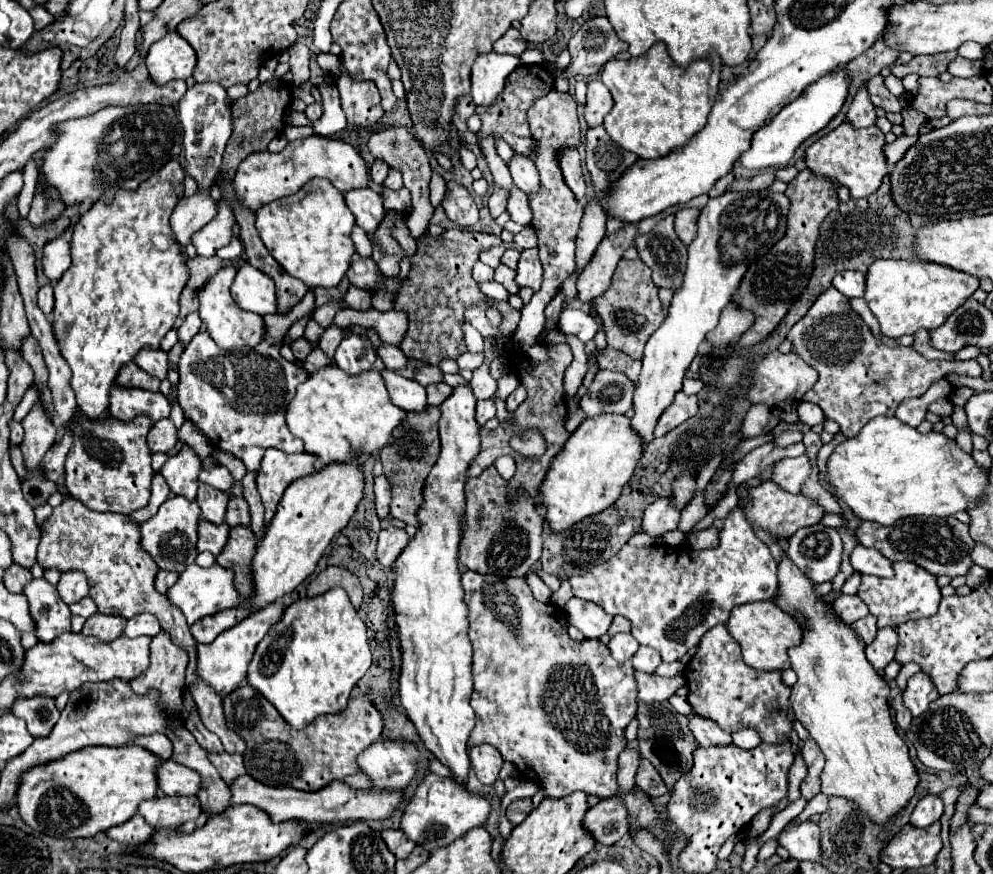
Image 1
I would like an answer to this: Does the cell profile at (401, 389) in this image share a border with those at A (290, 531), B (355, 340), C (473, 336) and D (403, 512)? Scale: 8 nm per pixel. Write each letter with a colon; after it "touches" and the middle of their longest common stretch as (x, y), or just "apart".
A: touches (344, 460)
B: touches (349, 372)
C: apart
D: touches (399, 425)

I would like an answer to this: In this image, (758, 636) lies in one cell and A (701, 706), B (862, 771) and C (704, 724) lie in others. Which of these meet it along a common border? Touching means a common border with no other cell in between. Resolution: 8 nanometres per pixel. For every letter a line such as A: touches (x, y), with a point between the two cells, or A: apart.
A: touches (756, 668)
B: touches (799, 625)
C: apart

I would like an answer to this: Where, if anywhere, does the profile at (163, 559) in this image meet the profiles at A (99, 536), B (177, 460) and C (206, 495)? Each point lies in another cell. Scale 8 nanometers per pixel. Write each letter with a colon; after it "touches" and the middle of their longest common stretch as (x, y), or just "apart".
A: touches (147, 550)
B: touches (185, 496)
C: touches (199, 507)

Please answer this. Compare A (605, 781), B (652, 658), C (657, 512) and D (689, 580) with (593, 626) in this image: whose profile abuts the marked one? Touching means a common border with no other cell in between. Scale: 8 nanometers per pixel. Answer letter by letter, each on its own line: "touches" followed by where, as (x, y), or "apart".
A: touches (565, 615)
B: apart
C: apart
D: touches (596, 604)

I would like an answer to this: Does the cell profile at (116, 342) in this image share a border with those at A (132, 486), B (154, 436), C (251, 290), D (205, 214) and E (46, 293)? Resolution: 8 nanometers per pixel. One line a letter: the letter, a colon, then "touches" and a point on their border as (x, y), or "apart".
A: touches (88, 417)
B: apart
C: apart
D: touches (169, 225)
E: touches (53, 300)

